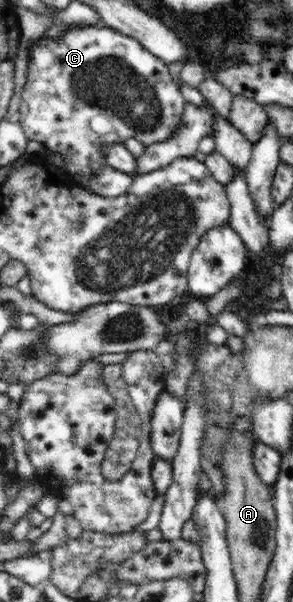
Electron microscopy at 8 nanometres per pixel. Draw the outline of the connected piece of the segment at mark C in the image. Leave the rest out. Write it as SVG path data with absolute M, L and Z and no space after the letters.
M76 25L75 28L69 28L61 38L52 40L52 38L40 37L33 48L31 48L31 54L28 60L28 69L26 70L26 82L21 91L21 102L19 102L19 114L20 125L23 127L24 133L29 141L37 141L43 143L47 150L50 152L56 152L64 164L64 169L69 172L73 177L85 178L89 174L95 174L99 172L101 168L107 168L109 163L103 155L101 148L107 146L107 144L124 144L129 138L138 140L141 144L147 146L155 144L156 142L164 141L170 137L170 134L178 127L181 123L181 116L183 116L183 110L185 110L185 98L181 94L178 83L173 80L173 77L168 71L168 64L161 60L158 56L148 52L137 40L114 30L113 28L104 27L97 28L93 26L82 26Z

